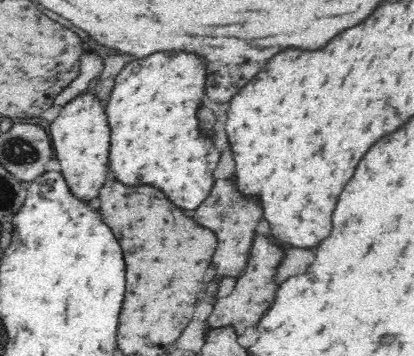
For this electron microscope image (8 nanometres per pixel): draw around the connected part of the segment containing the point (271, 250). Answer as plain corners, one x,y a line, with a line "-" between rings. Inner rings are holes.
258,236
253,241
247,266
244,273
238,280
234,290
227,296
214,300
213,311
206,322
204,338
216,329
232,327
236,336
242,336
247,328
255,326
259,318
270,308
270,304
274,302
276,289
274,278
283,257
283,248
276,245
275,242
268,237

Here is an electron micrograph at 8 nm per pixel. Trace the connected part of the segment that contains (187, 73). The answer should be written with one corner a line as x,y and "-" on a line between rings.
158,54
150,60
130,59
117,74
110,98
104,107
108,127
110,127
110,174
124,186
152,186
158,188
174,206
180,210
196,210
208,196
213,187
213,172
220,160
216,148
198,140
198,118
196,108
202,96
204,84
202,64
196,56
170,56

